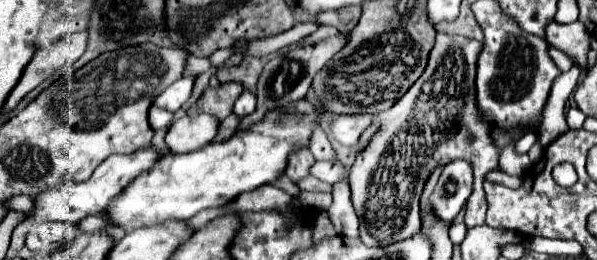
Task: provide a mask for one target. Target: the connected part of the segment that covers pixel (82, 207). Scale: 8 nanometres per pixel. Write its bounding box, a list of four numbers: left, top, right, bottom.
[28,144,160,224]

